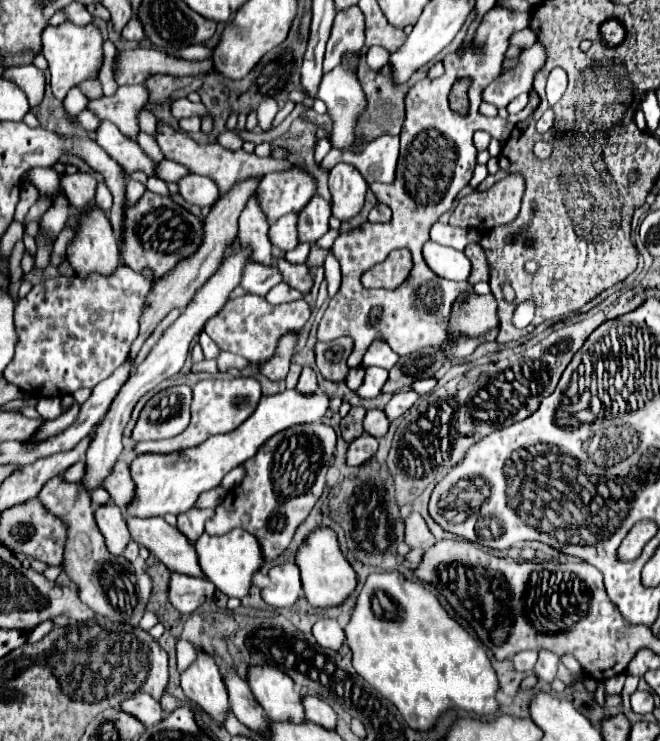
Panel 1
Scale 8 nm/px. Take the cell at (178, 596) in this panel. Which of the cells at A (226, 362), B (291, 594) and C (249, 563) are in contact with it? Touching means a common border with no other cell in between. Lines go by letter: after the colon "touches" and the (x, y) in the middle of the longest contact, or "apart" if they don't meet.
A: apart
B: apart
C: touches (211, 582)

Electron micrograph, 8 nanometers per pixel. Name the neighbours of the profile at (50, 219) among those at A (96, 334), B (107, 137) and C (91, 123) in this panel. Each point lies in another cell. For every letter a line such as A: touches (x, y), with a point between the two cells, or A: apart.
A: apart
B: apart
C: apart

